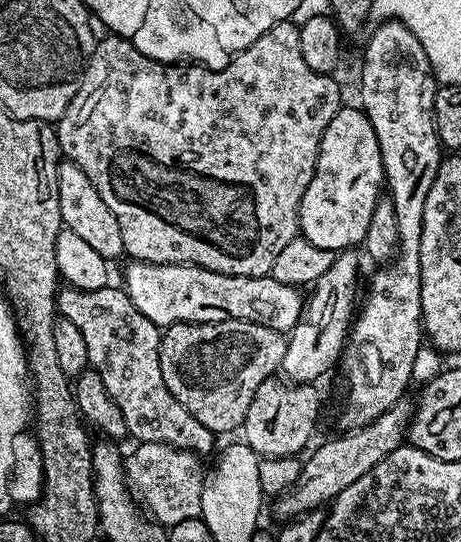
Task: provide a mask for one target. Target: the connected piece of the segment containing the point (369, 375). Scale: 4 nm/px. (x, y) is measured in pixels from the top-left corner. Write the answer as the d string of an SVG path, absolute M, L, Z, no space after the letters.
M383 20L377 27L362 52L360 107L368 122L372 122L372 130L376 130L376 142L380 146L382 169L386 175L384 184L392 206L396 206L396 227L400 229L400 234L394 259L379 267L382 269L370 280L370 293L357 309L356 319L340 357L340 369L346 379L346 401L342 404L342 428L346 430L362 428L380 418L380 414L387 412L395 402L407 395L406 387L414 376L414 359L418 356L418 347L424 344L420 302L420 238L424 234L424 202L428 198L428 190L432 190L432 182L436 182L436 170L440 170L444 159L444 149L438 140L434 121L436 94L440 85L434 78L428 54L424 54L424 46L420 46L416 34L412 34L412 30L408 30L408 26L399 20Z

